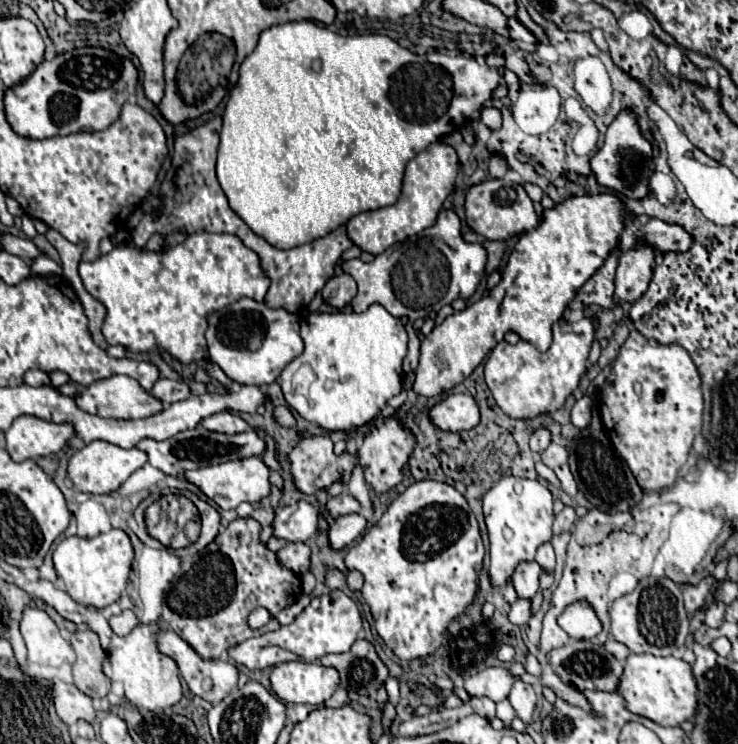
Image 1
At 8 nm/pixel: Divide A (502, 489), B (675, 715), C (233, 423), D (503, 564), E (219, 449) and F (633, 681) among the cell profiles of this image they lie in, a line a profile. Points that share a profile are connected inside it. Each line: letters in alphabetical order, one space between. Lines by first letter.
A D
B F
C
E

